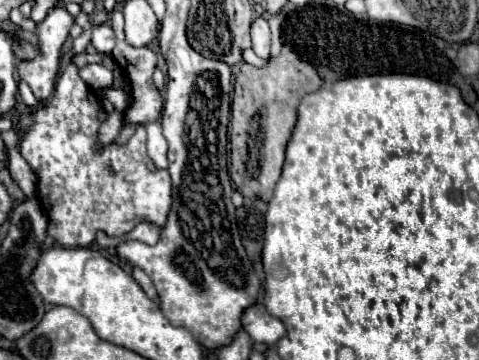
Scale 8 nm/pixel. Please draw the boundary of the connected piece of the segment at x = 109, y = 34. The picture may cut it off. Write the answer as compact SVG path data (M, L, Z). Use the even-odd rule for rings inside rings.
M108 23L94 27L92 45L96 47L98 53L106 53L106 55L112 53L112 49L116 45L116 37L114 37L114 31L112 31L112 27Z

